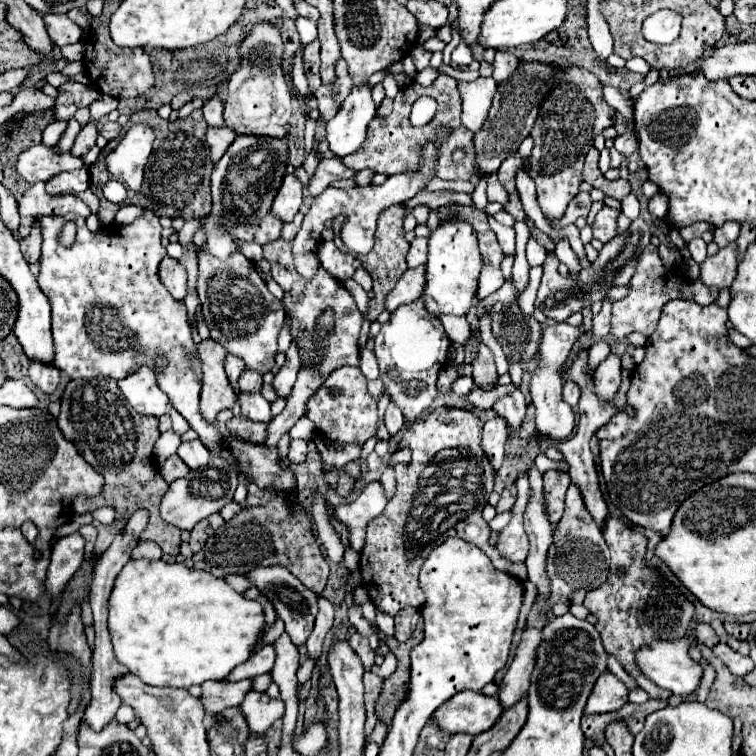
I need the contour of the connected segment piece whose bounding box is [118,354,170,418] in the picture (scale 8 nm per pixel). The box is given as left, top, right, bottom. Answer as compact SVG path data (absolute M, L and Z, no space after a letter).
M156 354L152 364L140 366L136 372L128 374L124 380L118 380L118 388L126 396L126 400L140 414L148 416L164 416L168 412L168 396L156 384L156 376L164 372L168 366L168 358L164 354Z

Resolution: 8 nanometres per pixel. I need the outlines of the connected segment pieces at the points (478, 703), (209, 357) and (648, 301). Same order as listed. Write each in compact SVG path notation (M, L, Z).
M464 690L446 700L430 718L446 734L480 734L494 726L500 718L500 702L480 692Z
M202 340L198 344L202 360L202 392L200 392L200 414L208 422L216 422L216 414L224 408L232 408L236 402L236 392L232 390L226 372L224 358L228 350L218 340Z
M650 244L650 246L644 248L644 252L638 258L636 272L630 280L630 292L622 300L614 302L614 306L612 306L612 334L616 338L624 338L630 332L640 330L644 336L650 336L656 330L662 306L668 300L686 298L686 300L696 300L700 306L708 306L716 300L716 296L718 296L718 290L716 288L706 288L700 280L696 280L696 282L684 280L684 284L682 284L682 276L674 270L666 270L662 266L660 258L658 258L656 246Z

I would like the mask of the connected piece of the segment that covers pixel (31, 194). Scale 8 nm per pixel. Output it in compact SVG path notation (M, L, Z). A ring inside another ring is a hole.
M36 182L34 186L30 186L22 200L18 202L20 208L20 216L24 218L36 218L36 216L44 216L44 214L52 214L52 216L64 216L68 212L78 214L82 218L90 216L90 208L74 194L62 194L62 196L50 196L44 190L44 182Z

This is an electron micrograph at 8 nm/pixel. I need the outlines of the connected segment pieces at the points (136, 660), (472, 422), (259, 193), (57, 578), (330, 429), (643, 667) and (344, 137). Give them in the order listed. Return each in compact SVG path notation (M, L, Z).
M130 560L108 600L108 630L114 644L114 656L144 684L188 688L206 680L224 680L228 672L248 660L258 632L264 626L262 606L232 590L222 578L214 578L204 570L186 568L180 562L168 564L164 560Z
M440 406L432 410L428 416L418 418L406 432L404 444L412 450L410 464L396 464L396 494L390 498L386 510L368 522L366 528L366 546L360 552L360 576L362 586L368 590L372 604L390 616L396 616L404 606L422 606L422 592L418 588L418 572L422 562L428 558L432 548L442 544L448 536L458 536L474 546L482 548L492 564L502 572L520 578L522 582L528 580L528 570L524 562L510 562L500 556L498 548L492 546L490 540L490 526L482 518L482 508L488 504L488 496L492 494L494 486L494 470L488 464L486 454L480 448L482 436L482 422L476 418L474 412L464 408L448 408Z
M236 136L236 140L230 144L228 152L220 158L212 172L212 210L202 218L200 230L206 234L206 244L196 246L196 252L204 250L220 260L228 260L232 252L240 250L238 242L254 242L256 224L260 224L260 216L266 216L272 208L272 200L286 176L286 164L288 164L288 142L290 136L284 138L270 138L270 136Z
M68 534L58 538L52 550L52 562L48 566L46 576L46 592L50 598L56 598L80 568L84 560L84 538L76 534Z
M352 366L338 368L324 380L324 384L316 390L316 396L308 400L306 416L328 438L346 438L346 442L356 442L360 446L374 436L376 424L378 424L376 400L368 394L366 380L360 374L360 370Z
M686 638L674 642L656 640L636 652L636 666L660 688L672 694L690 694L698 688L702 668L690 660L688 646Z
M368 84L354 86L344 104L340 106L338 114L326 124L326 140L330 150L336 156L348 156L364 144L368 136L368 124L376 116L376 106L370 96Z

